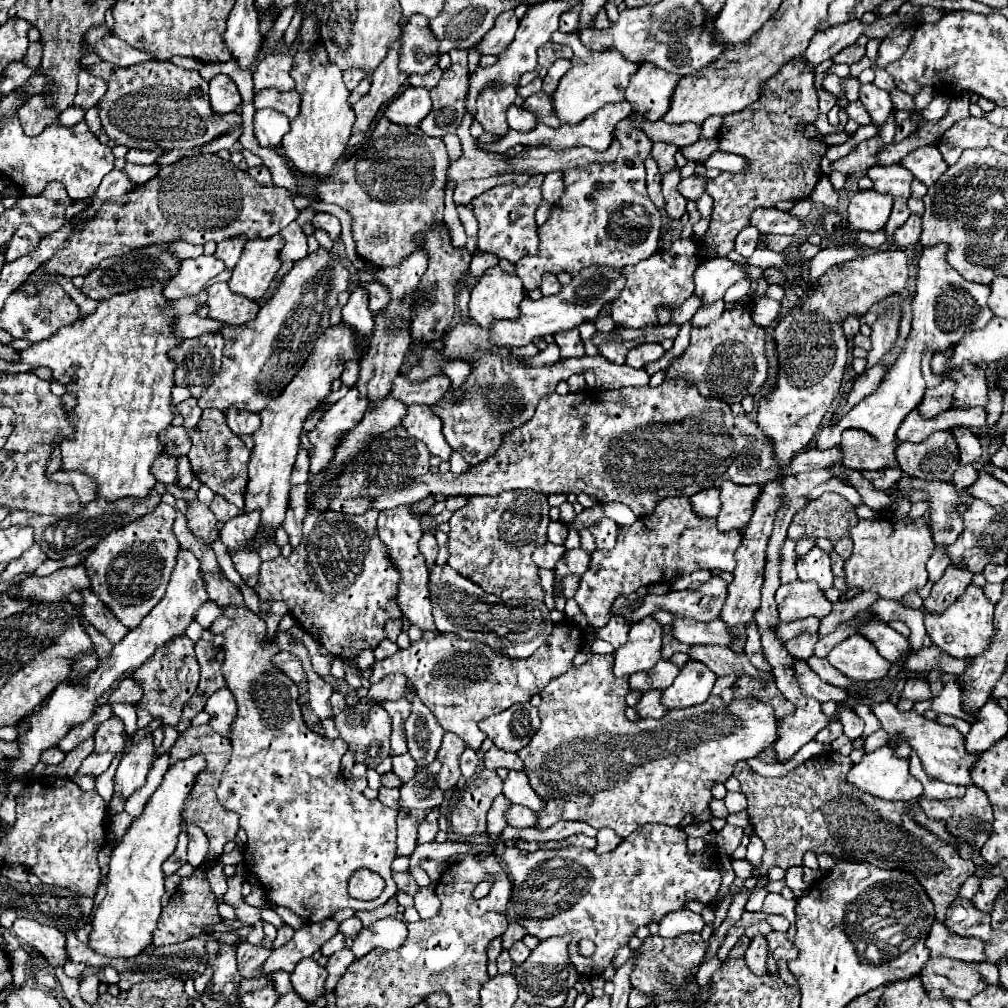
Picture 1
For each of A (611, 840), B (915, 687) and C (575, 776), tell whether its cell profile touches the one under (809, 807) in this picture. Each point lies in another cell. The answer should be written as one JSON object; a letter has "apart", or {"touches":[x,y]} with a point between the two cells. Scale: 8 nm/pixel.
{"A":"apart","B":"apart","C":{"touches":[737,763]}}

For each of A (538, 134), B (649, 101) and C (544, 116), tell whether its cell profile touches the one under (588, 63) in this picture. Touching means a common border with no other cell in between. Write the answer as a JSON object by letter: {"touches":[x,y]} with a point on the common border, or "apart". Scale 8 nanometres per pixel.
{"A":{"touches":[592,112]},"B":{"touches":[630,80]},"C":{"touches":[553,111]}}

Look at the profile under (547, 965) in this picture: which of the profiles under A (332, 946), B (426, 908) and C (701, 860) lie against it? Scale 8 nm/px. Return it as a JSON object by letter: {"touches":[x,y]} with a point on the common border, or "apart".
{"A":"apart","B":"apart","C":{"touches":[568,949]}}

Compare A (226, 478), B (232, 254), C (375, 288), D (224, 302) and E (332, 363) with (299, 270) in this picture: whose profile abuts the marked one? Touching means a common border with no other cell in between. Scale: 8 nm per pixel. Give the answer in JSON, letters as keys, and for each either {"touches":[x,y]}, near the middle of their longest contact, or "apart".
{"A":{"touches":[215,408]},"B":"apart","C":"apart","D":{"touches":[247,321]},"E":{"touches":[296,372]}}

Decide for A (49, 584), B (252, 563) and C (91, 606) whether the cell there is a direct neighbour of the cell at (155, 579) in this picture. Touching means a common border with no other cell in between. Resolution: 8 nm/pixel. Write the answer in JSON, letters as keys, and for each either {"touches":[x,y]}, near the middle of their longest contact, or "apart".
{"A":{"touches":[88,573]},"B":"apart","C":{"touches":[108,608]}}

